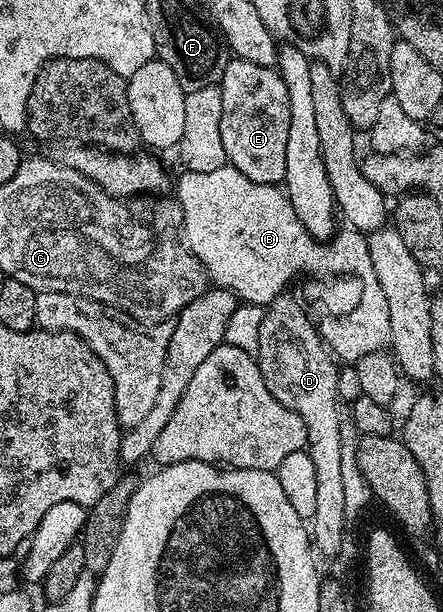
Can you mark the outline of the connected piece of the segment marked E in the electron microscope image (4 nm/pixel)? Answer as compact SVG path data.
M229 59L220 79L221 142L227 163L259 184L279 185L286 174L286 140L290 129L290 99L276 68Z

